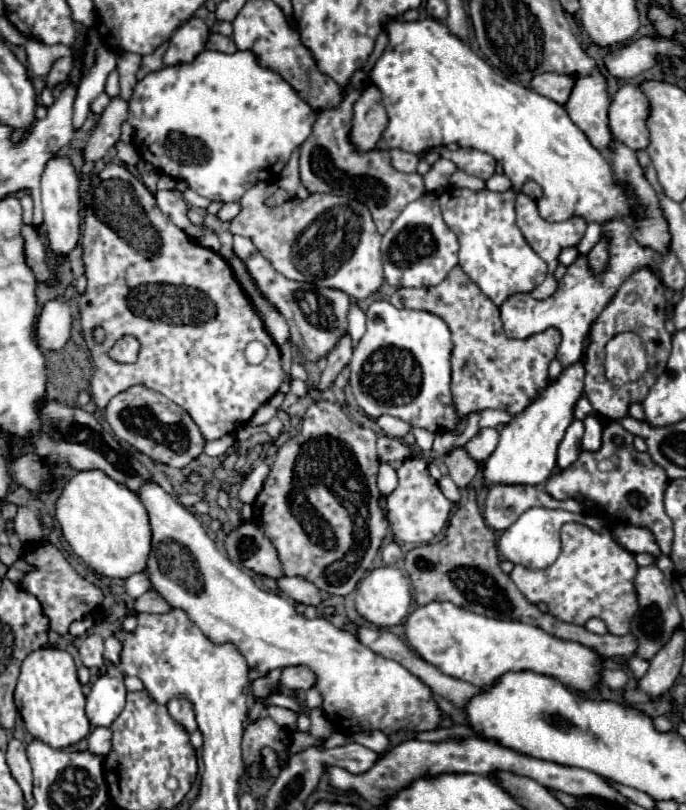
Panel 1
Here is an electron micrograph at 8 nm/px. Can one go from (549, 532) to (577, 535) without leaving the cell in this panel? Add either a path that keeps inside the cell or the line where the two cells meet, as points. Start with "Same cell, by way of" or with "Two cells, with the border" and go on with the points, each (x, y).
Two cells, with the border (555, 561), (561, 553), (560, 529), (563, 527), (563, 524), (577, 523), (590, 528), (594, 533), (602, 534), (605, 532)

